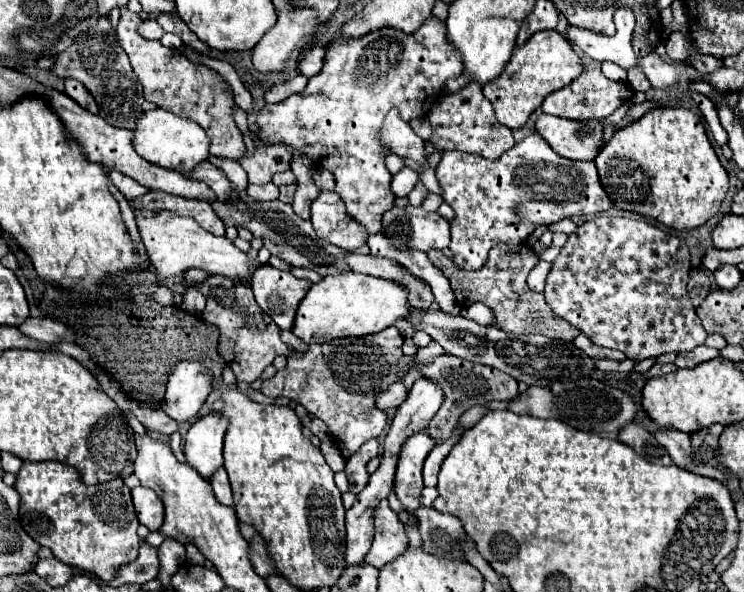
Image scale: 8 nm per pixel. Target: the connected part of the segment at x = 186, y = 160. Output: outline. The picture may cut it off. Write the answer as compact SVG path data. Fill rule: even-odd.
M155 109L155 111L147 111L143 113L143 117L137 121L135 127L135 141L133 141L137 153L159 165L165 169L173 169L179 173L191 173L197 165L201 165L203 161L209 159L209 137L207 133L189 119L181 119L175 113L169 113L165 109Z

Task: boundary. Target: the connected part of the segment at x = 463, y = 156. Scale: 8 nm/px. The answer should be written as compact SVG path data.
M537 131L497 159L485 159L477 153L445 151L435 173L443 189L443 201L455 211L455 217L449 221L453 263L465 271L481 269L489 249L497 243L517 245L527 241L539 225L551 225L565 217L591 215L613 207L599 183L595 163L571 161L557 155Z

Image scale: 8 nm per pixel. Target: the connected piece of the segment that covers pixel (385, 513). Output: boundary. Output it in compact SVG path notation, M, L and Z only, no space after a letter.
M381 501L375 509L375 537L365 557L365 563L381 569L407 549L407 535L397 513L391 511L387 501Z

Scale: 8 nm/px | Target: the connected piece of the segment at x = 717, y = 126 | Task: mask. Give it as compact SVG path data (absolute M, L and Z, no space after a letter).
M690 91L689 95L696 102L696 104L698 104L698 107L702 111L703 117L708 124L709 129L713 134L716 142L722 146L727 144L727 132L723 129L719 121L717 111L712 101L708 97L705 97L704 95L695 93L693 91Z

